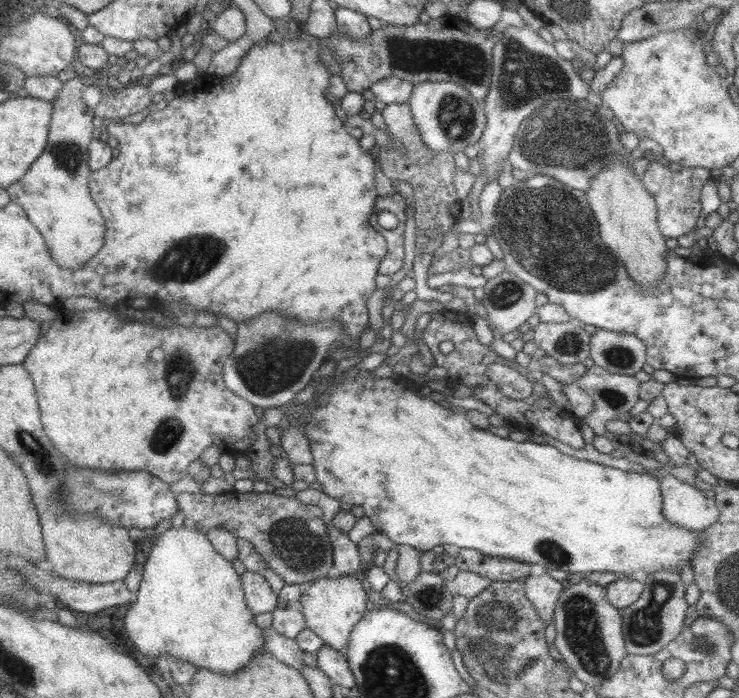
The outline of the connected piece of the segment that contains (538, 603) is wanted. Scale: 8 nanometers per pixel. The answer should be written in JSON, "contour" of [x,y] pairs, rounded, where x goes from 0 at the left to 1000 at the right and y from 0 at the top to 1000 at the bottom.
{"contour":[[[739,819],[731,825],[714,825],[709,838],[712,857],[721,865],[736,897],[742,897],[750,890],[752,864],[765,835],[750,830],[746,821]]]}

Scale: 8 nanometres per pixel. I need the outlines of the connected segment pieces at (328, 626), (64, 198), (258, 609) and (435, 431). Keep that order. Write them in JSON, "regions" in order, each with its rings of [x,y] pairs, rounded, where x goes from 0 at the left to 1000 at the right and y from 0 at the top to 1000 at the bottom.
{"regions":[[[[459,822],[452,827],[438,825],[410,840],[409,857],[405,862],[414,901],[429,908],[437,921],[451,931],[460,933],[471,924],[476,901],[502,871],[487,827],[488,824],[463,825]]],[[[106,109],[84,120],[84,129],[70,146],[62,212],[27,259],[9,269],[14,287],[32,298],[81,384],[108,384],[127,370],[141,350],[141,312],[119,272],[126,246],[119,238],[119,208],[127,199],[124,189],[131,175],[126,158],[111,146],[111,128],[112,112]]],[[[333,818],[326,825],[330,842],[330,860],[342,881],[356,877],[369,877],[375,870],[378,854],[363,837],[363,832],[349,821]]],[[[440,516],[434,527],[425,533],[419,552],[428,554],[424,573],[418,576],[418,589],[413,595],[394,587],[392,606],[405,615],[417,630],[422,653],[422,670],[428,679],[428,691],[436,696],[436,706],[460,721],[487,725],[494,739],[501,742],[510,762],[521,765],[530,777],[552,781],[567,789],[582,789],[587,782],[612,779],[624,785],[636,785],[664,798],[682,798],[704,805],[733,808],[746,819],[763,817],[771,827],[786,827],[800,819],[828,819],[871,835],[877,824],[890,818],[909,818],[920,822],[924,811],[936,805],[947,784],[947,761],[917,756],[896,741],[896,708],[893,691],[885,678],[847,676],[836,670],[825,670],[804,660],[782,659],[781,655],[766,653],[754,642],[740,636],[724,636],[720,632],[696,633],[677,628],[671,622],[658,619],[636,606],[633,595],[599,585],[594,576],[579,569],[578,562],[558,552],[555,547],[530,542],[507,542],[501,537],[497,526],[474,526],[463,536],[453,536],[456,519]]]]}

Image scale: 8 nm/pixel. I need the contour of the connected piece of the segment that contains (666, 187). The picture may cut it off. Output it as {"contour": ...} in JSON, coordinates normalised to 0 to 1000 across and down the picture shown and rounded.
{"contour":[[[880,231],[877,242],[866,252],[870,268],[885,282],[890,307],[890,324],[900,341],[931,337],[942,325],[945,308],[950,302],[949,272],[966,248],[953,241],[924,239],[920,246],[909,246],[896,232]]]}

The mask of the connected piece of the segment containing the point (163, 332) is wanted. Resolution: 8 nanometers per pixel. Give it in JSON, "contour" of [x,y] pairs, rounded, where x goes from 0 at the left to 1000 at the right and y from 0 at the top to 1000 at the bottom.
{"contour":[[[141,438],[139,441],[133,443],[116,443],[115,446],[106,444],[88,444],[88,447],[76,457],[69,461],[69,468],[55,484],[53,484],[49,493],[41,500],[38,504],[38,511],[31,517],[32,529],[41,536],[42,543],[45,544],[45,553],[47,554],[47,562],[50,564],[50,577],[53,582],[53,589],[55,590],[55,607],[60,616],[62,616],[62,625],[68,628],[68,633],[81,645],[81,650],[95,662],[95,665],[100,665],[100,668],[106,668],[106,670],[127,670],[127,673],[143,673],[143,676],[154,676],[154,675],[195,675],[198,678],[203,678],[204,681],[212,682],[219,691],[225,691],[225,693],[231,695],[233,691],[241,691],[244,685],[253,682],[254,679],[254,666],[257,662],[263,662],[265,658],[271,656],[276,643],[291,639],[298,642],[302,646],[309,645],[315,639],[319,632],[325,632],[327,629],[333,629],[333,626],[342,626],[344,630],[348,630],[348,626],[344,622],[344,616],[350,612],[350,597],[344,590],[344,582],[329,573],[325,567],[319,567],[311,562],[311,559],[306,557],[304,549],[302,547],[302,523],[303,517],[310,514],[311,506],[314,506],[314,500],[317,500],[318,489],[314,486],[314,481],[309,479],[309,476],[300,468],[267,468],[265,466],[258,466],[257,468],[249,468],[246,466],[227,467],[222,470],[214,470],[214,466],[208,467],[207,464],[196,464],[195,461],[188,460],[187,457],[181,457],[181,461],[177,457],[169,457],[168,453],[158,453],[152,450],[147,446],[147,441]]]}

